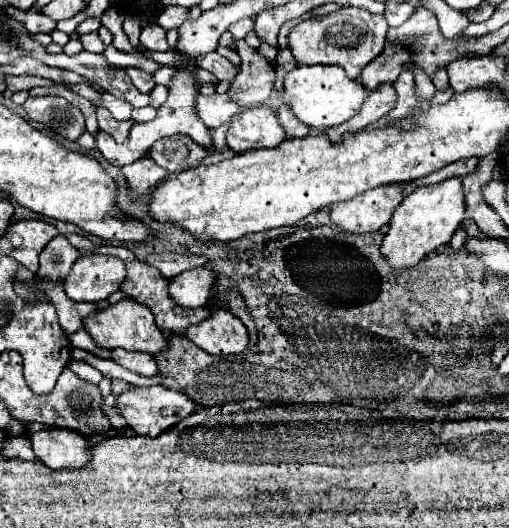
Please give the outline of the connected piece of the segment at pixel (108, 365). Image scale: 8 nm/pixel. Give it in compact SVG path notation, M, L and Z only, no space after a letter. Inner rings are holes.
M74 350L72 352L72 358L76 360L84 360L88 364L92 364L94 368L98 368L104 376L108 378L120 378L124 382L130 382L130 384L136 384L136 386L152 386L152 384L164 384L164 376L152 376L152 378L146 378L146 376L140 376L136 372L130 372L126 368L120 368L116 362L112 360L102 360L90 352L84 352L84 350Z

